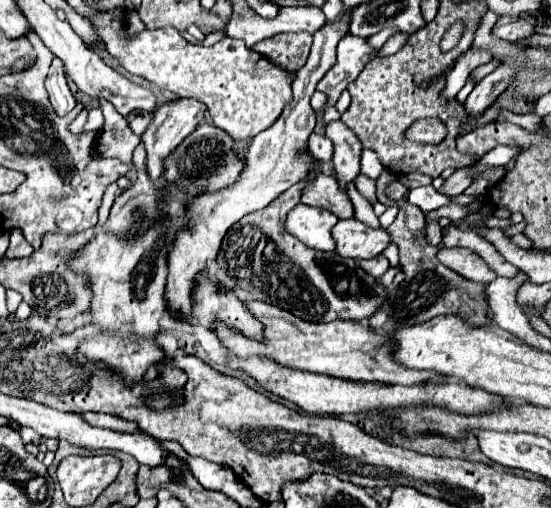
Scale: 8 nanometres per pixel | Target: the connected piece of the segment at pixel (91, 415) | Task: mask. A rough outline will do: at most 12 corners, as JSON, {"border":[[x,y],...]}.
{"border":[[85,412],[92,426],[142,433],[136,423],[105,413]]}

